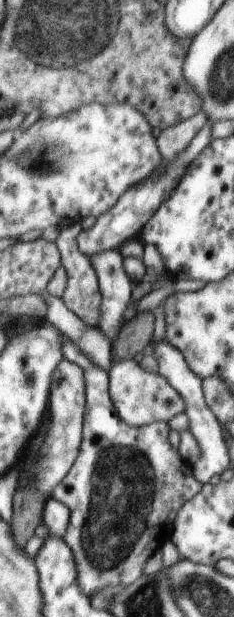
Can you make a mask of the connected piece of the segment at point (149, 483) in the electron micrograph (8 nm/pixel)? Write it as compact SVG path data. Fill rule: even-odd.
M66 336L64 357L84 367L87 408L80 457L62 483L56 486L52 497L70 508L71 520L64 540L75 553L80 587L85 594L92 596L108 585L130 585L143 575L148 557L158 551L164 541L168 541L170 529L166 525L172 525L176 511L192 500L203 484L192 477L190 469L186 469L178 453L170 447L168 425L164 421L155 421L140 427L132 427L120 421L108 393L107 374L100 367L96 367L96 363Z

